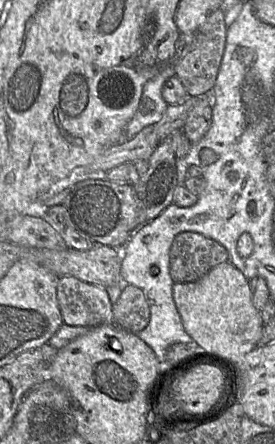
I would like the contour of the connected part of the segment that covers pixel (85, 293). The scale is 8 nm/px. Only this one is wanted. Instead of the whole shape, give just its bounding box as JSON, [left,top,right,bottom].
[57,276,113,326]

